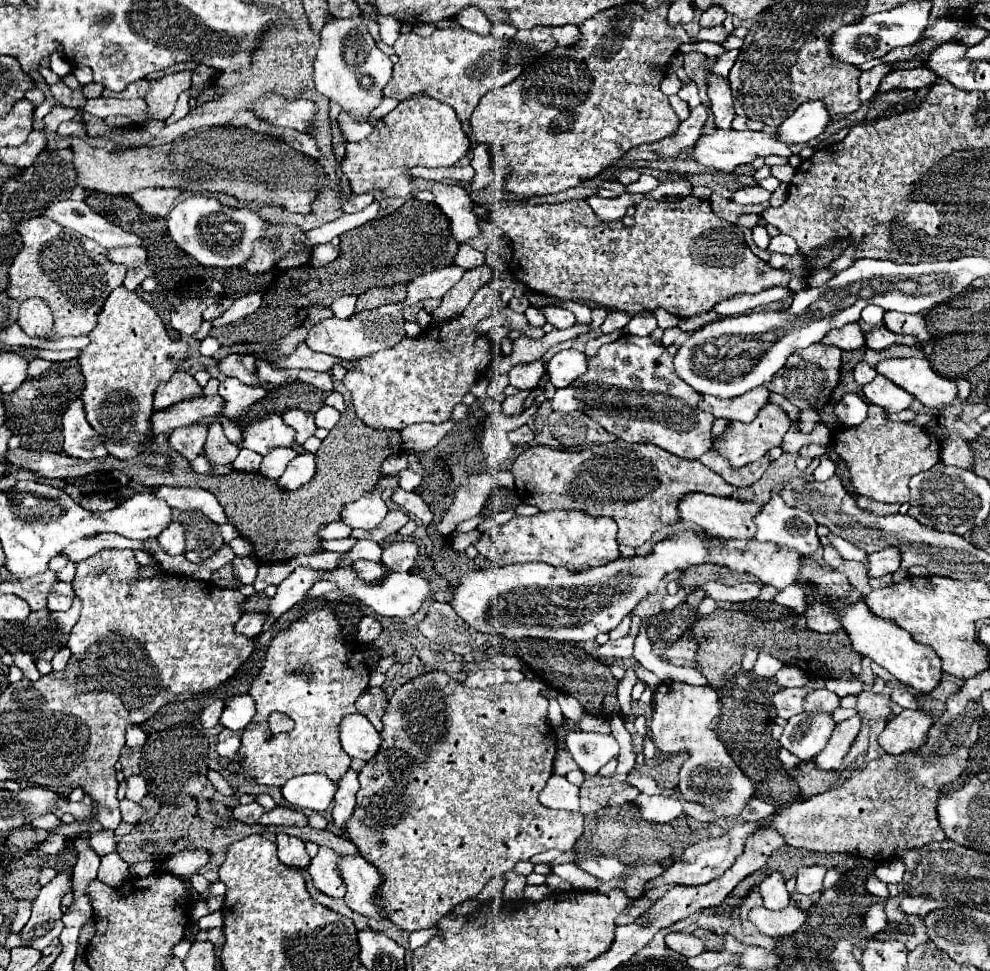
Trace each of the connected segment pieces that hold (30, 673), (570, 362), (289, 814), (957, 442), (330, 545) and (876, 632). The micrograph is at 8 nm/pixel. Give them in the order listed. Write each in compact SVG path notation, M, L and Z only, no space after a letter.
M15 653L13 657L15 657L15 665L23 671L23 675L25 675L27 679L37 681L37 679L41 677L39 671L37 671L37 667L35 667L35 661L33 661L33 657L31 657L29 653Z
M575 349L559 351L547 363L549 381L557 389L571 385L573 379L577 379L581 373L585 373L585 369L587 369L587 357L585 357L585 353L575 351Z
M275 807L273 811L263 813L257 823L259 825L295 825L295 827L303 827L303 825L307 825L307 815L303 815L301 811L289 809L289 807Z
M953 435L945 441L941 451L941 461L947 465L955 465L961 469L973 469L973 451L969 447L969 441L961 435Z
M345 537L345 539L335 539L335 541L323 541L321 549L325 551L335 551L335 553L347 553L357 541L353 537Z
M835 601L829 603L831 609L835 613L839 613L841 617L841 625L845 627L845 631L851 637L851 645L857 653L873 659L877 665L885 667L897 681L901 681L903 685L909 685L913 689L917 689L919 693L931 693L939 681L941 681L941 659L939 655L929 647L929 645L921 645L915 643L907 631L903 631L901 627L897 627L893 621L881 619L875 613L871 613L871 609L865 603L855 603L855 605L841 605Z

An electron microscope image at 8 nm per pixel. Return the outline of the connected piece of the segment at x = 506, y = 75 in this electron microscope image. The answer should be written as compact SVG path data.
M575 25L561 27L533 27L517 31L513 39L495 39L493 35L481 37L467 29L437 29L429 37L419 37L415 33L399 35L393 49L399 61L393 65L393 79L383 89L385 97L403 101L411 95L425 93L445 105L451 105L457 119L469 121L471 107L491 89L511 83L523 69L525 63L541 57L555 47L569 47L579 39L579 29Z

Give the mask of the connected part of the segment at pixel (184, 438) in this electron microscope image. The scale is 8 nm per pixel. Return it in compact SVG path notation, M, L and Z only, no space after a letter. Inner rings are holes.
M187 425L171 431L169 435L169 447L177 453L181 453L185 459L193 461L201 451L207 435L207 425Z

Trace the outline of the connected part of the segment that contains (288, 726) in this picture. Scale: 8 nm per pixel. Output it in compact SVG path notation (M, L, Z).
M275 711L275 713L271 713L271 731L273 733L283 733L283 731L291 731L293 729L293 719L291 717L287 717L285 713L279 713L279 711Z

